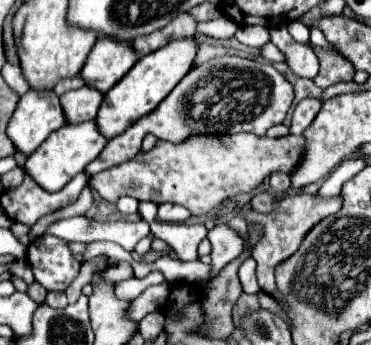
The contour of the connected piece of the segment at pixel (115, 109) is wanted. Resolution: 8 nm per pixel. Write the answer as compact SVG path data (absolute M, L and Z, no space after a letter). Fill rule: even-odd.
M193 36L193 38L183 38L183 40L171 40L163 48L141 56L137 60L137 64L123 76L123 80L119 80L105 94L105 100L103 100L103 104L97 112L97 118L95 118L99 130L103 130L103 134L111 140L111 138L119 136L121 132L125 132L135 120L139 120L141 116L147 116L149 112L153 112L159 106L159 102L191 70L193 60L197 56L197 50L199 50L199 42Z

